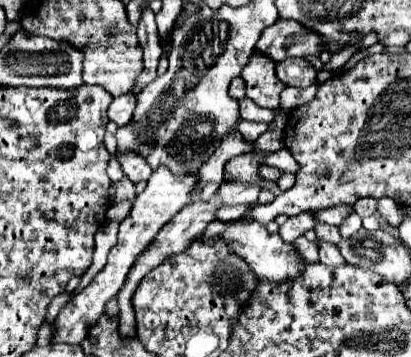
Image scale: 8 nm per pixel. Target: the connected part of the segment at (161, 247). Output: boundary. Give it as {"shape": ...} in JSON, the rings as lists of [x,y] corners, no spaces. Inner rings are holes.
{"shape":[[[214,195],[210,201],[196,201],[196,203],[186,205],[186,207],[158,233],[156,241],[154,241],[152,245],[148,245],[148,249],[146,249],[148,253],[146,253],[146,255],[140,255],[140,257],[136,259],[136,265],[132,265],[132,269],[130,269],[130,273],[128,273],[128,277],[126,277],[126,283],[124,283],[124,287],[120,289],[120,293],[118,293],[118,297],[120,297],[120,335],[122,335],[122,337],[132,337],[132,335],[136,335],[136,323],[134,323],[134,313],[132,313],[132,301],[130,301],[130,299],[132,299],[132,293],[136,291],[136,285],[140,283],[140,279],[142,279],[148,271],[152,271],[156,265],[160,265],[166,257],[184,251],[184,249],[190,245],[190,241],[192,241],[194,237],[202,235],[202,231],[206,229],[206,225],[212,223],[212,221],[216,221],[216,211],[218,211],[220,207],[222,207],[222,199],[220,199],[218,195]]]}

